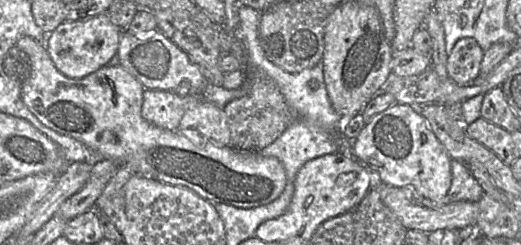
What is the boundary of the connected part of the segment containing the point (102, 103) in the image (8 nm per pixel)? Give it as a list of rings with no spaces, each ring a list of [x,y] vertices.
[[[23,37],[17,46],[30,60],[30,73],[22,84],[21,97],[31,113],[44,126],[80,141],[105,159],[127,167],[134,175],[188,188],[213,204],[243,209],[266,205],[277,199],[285,189],[285,169],[275,157],[265,157],[260,152],[241,152],[213,142],[196,145],[178,130],[162,129],[147,122],[141,114],[145,88],[121,65],[106,65],[82,79],[71,79],[60,73],[47,49],[37,40]]]

